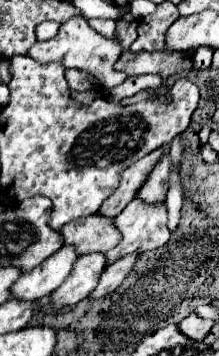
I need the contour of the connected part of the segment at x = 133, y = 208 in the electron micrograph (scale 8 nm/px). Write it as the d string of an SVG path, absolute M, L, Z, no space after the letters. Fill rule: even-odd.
M134 199L114 219L114 227L120 231L122 239L114 249L104 253L106 265L112 265L124 255L158 249L170 239L164 203L146 205L140 203L140 199Z

